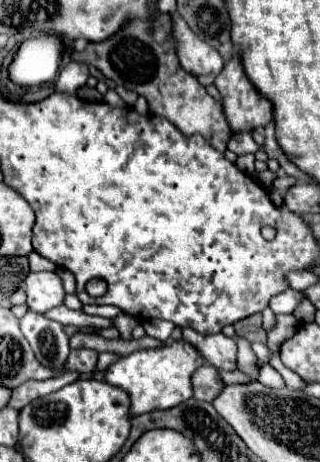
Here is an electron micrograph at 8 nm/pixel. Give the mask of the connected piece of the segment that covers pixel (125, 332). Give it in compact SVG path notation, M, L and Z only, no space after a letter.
M119 313L119 315L113 319L113 325L119 329L121 339L131 339L131 331L135 329L137 319L131 317L131 315L127 315L127 313Z

